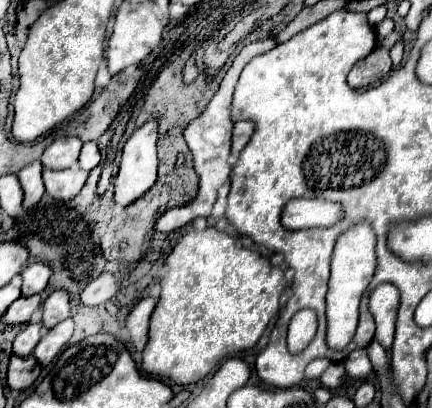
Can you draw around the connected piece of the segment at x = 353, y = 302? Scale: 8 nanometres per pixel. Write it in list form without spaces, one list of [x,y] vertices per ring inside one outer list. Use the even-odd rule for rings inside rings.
[[[357,223],[353,229],[339,235],[327,291],[327,345],[335,351],[343,349],[355,335],[359,319],[359,301],[375,271],[375,235],[369,223]]]

